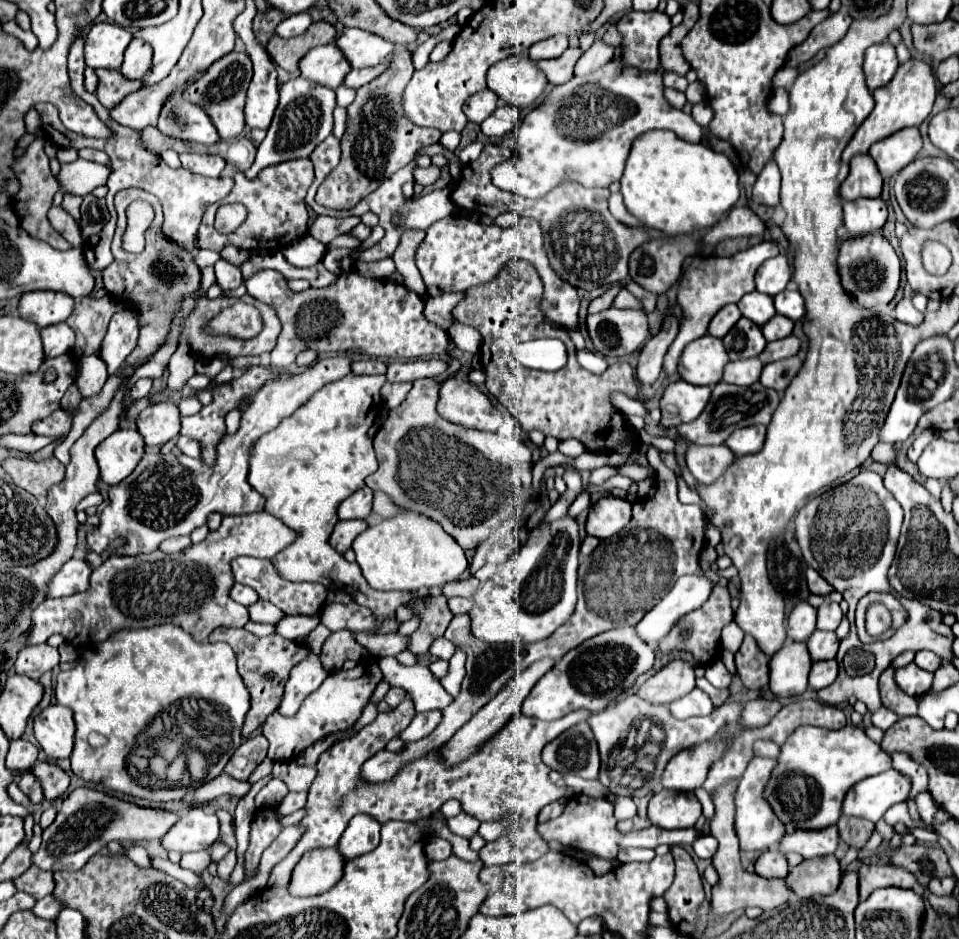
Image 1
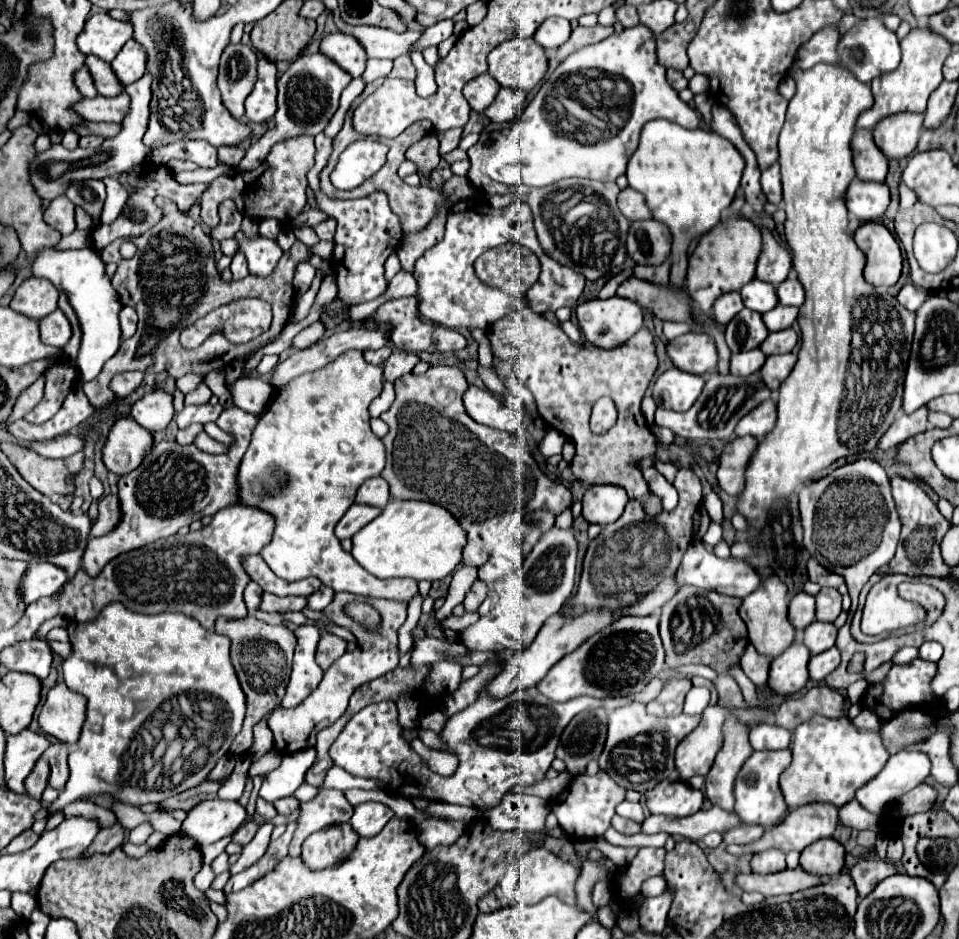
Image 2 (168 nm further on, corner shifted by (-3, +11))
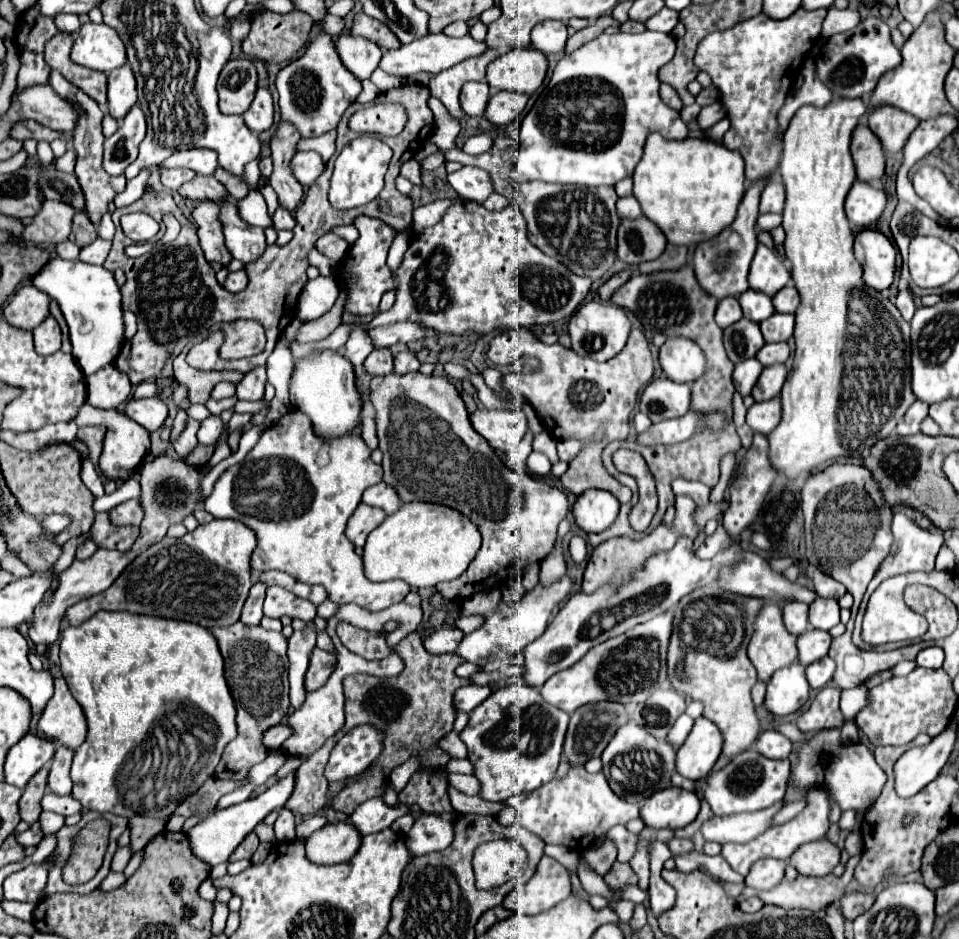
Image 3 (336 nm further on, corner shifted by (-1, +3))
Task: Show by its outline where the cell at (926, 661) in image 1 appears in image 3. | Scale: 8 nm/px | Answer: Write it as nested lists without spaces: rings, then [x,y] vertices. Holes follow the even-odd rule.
[[[929,646],[925,650],[921,650],[915,658],[917,666],[921,668],[941,668],[943,664],[943,650],[939,646]]]

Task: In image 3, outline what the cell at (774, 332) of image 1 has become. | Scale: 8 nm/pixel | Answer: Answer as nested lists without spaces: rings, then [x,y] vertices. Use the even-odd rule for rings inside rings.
[[[775,312],[767,320],[763,320],[759,326],[765,342],[787,342],[793,336],[793,324],[795,324],[795,315]]]

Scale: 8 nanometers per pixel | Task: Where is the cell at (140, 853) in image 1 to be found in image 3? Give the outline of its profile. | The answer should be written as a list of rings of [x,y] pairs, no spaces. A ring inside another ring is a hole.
[[[125,846],[125,848],[119,848],[119,850],[115,852],[113,860],[111,860],[111,870],[113,870],[113,872],[123,872],[125,866],[127,866],[127,862],[129,862],[129,858],[131,858],[129,848],[127,848],[127,846]]]

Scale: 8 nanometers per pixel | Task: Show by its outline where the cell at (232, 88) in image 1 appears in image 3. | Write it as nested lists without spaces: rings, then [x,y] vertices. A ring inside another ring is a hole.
[[[245,58],[229,60],[217,82],[219,110],[225,114],[243,114],[253,102],[257,90],[257,72],[253,62]]]

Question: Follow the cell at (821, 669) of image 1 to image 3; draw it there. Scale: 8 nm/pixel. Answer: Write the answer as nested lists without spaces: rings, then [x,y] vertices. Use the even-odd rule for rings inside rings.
[[[825,656],[825,658],[813,662],[813,664],[809,664],[805,668],[805,678],[807,678],[811,688],[819,690],[825,684],[829,684],[829,680],[833,678],[833,672],[835,672],[835,664],[833,664],[833,660],[829,656]]]

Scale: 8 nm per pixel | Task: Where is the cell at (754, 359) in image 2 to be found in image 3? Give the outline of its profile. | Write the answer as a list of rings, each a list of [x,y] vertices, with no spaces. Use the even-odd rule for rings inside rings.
[[[755,358],[743,360],[741,364],[735,366],[735,370],[733,370],[733,384],[735,384],[737,392],[739,392],[743,398],[751,394],[751,388],[755,386],[761,370],[763,370],[763,366],[757,364]]]

